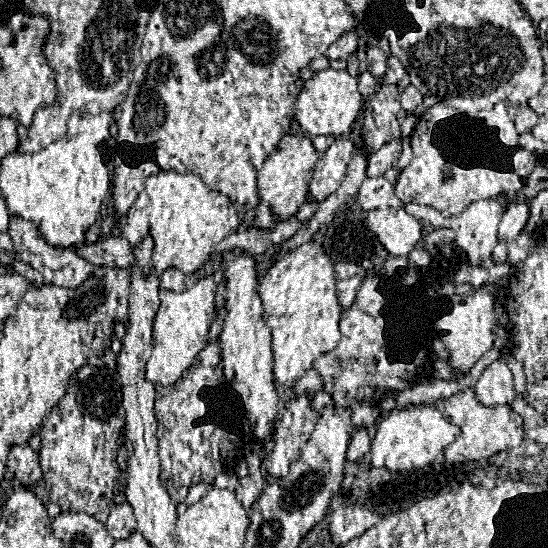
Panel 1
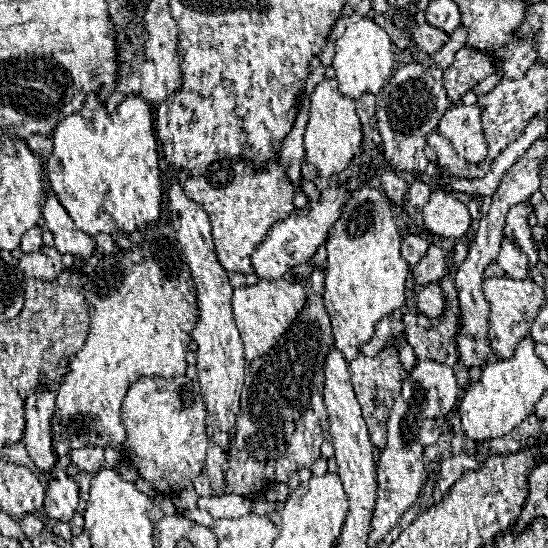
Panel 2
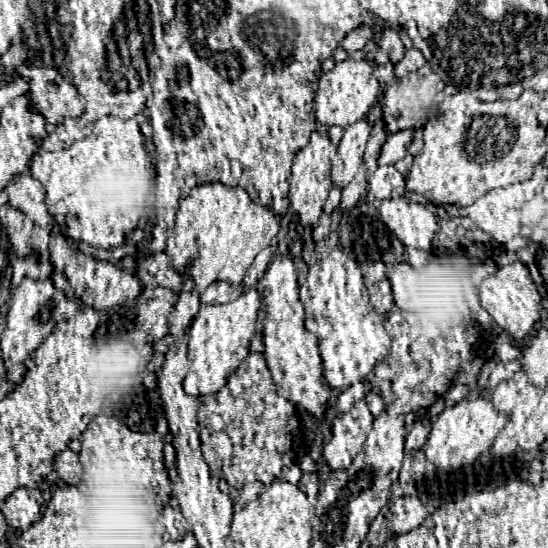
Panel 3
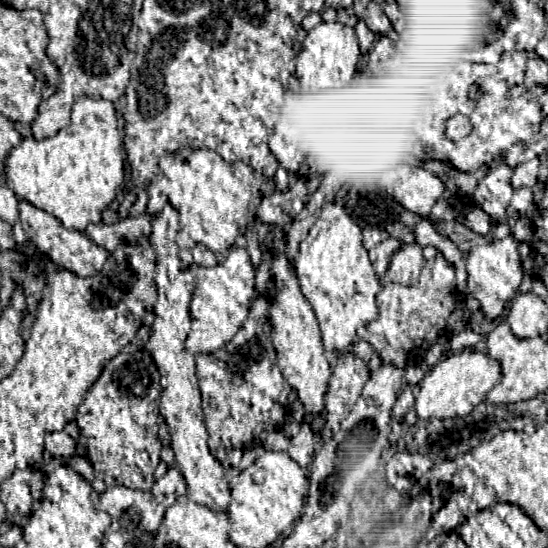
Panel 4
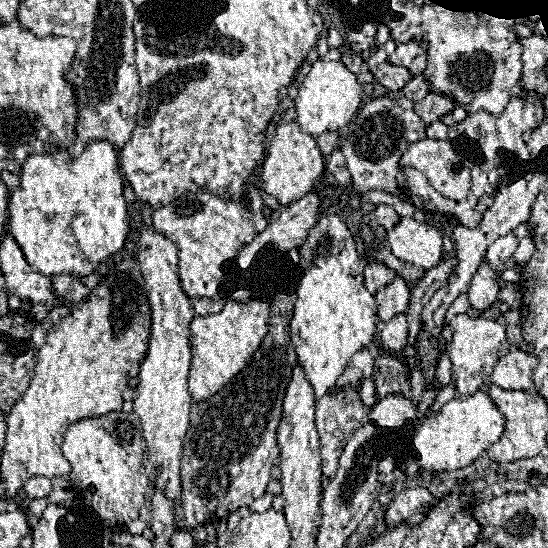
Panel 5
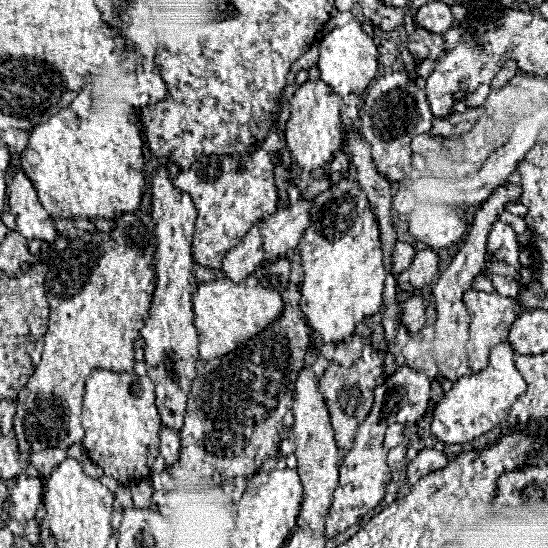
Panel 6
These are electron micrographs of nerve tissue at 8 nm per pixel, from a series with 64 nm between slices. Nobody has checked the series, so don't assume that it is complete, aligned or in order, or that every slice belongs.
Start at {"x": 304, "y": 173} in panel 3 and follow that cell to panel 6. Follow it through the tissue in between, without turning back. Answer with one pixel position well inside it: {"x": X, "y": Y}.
{"x": 315, "y": 132}

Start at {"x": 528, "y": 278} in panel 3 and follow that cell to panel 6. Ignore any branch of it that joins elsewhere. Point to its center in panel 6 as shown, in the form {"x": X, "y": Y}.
{"x": 491, "y": 316}

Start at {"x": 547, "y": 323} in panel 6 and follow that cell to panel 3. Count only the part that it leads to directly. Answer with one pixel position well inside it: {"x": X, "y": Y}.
{"x": 544, "y": 362}

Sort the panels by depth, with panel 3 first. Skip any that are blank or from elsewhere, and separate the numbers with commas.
3, 1, 4, 5, 2, 6

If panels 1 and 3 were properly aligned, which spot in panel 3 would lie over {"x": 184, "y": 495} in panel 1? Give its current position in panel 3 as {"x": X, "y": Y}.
{"x": 240, "y": 493}

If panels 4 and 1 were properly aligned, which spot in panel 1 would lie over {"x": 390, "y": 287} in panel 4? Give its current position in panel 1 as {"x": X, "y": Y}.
{"x": 355, "y": 316}

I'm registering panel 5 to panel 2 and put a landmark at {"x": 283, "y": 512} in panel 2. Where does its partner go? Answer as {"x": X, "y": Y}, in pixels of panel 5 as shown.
{"x": 225, "y": 547}

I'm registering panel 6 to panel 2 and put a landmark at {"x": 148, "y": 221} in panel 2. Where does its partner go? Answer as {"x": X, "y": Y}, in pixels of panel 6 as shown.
{"x": 126, "y": 210}

